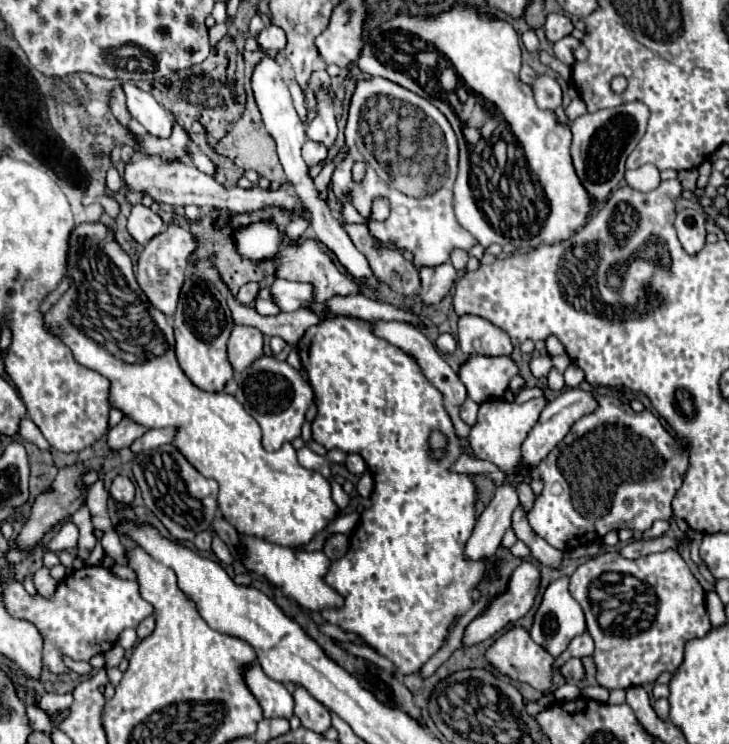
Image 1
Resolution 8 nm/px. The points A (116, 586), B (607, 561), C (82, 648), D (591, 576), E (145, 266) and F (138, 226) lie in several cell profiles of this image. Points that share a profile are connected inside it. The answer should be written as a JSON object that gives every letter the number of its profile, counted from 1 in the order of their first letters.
{"A":1,"B":2,"C":1,"D":2,"E":3,"F":4}

